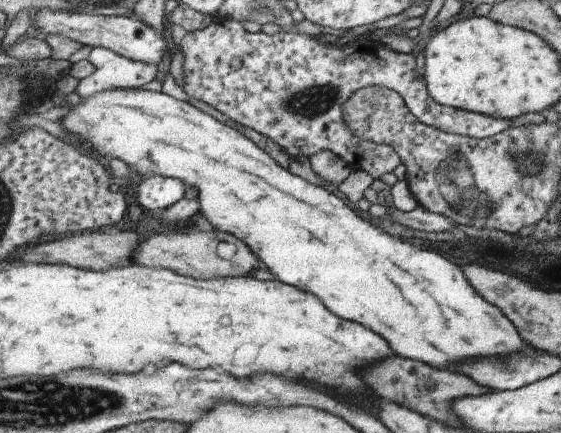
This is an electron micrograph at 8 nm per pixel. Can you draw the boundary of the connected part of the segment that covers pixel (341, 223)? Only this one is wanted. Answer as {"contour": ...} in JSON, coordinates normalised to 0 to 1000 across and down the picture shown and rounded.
{"contour":[[[196,206],[175,215],[162,229],[146,231],[143,242],[134,247],[121,245],[121,259],[130,256],[143,266],[148,279],[159,284],[160,296],[155,312],[143,309],[144,328],[159,328],[164,337],[164,351],[175,351],[185,358],[191,367],[210,365],[219,370],[225,381],[237,395],[246,395],[253,404],[264,400],[285,400],[285,404],[303,404],[303,409],[317,409],[324,418],[332,418],[332,427],[346,427],[357,436],[357,464],[360,464],[358,494],[371,501],[369,510],[378,520],[380,529],[394,531],[414,540],[419,547],[435,557],[458,589],[460,598],[472,617],[485,621],[485,633],[506,654],[528,658],[535,667],[545,667],[549,677],[563,677],[567,686],[574,686],[574,695],[581,695],[581,704],[588,704],[588,714],[595,714],[595,723],[602,723],[606,732],[638,741],[660,760],[667,760],[670,769],[681,769],[681,778],[688,778],[695,788],[695,799],[702,797],[702,813],[706,820],[718,822],[734,831],[747,831],[759,841],[775,845],[777,850],[802,850],[815,857],[811,843],[827,831],[840,831],[852,824],[909,824],[913,815],[934,815],[934,820],[952,820],[955,806],[936,792],[929,774],[922,767],[920,753],[895,714],[888,714],[884,704],[877,704],[873,695],[866,695],[859,681],[848,677],[848,667],[834,647],[825,617],[799,603],[795,594],[742,570],[731,557],[720,557],[713,547],[702,547],[688,533],[681,533],[672,524],[670,513],[663,506],[649,506],[642,501],[617,464],[610,464],[602,450],[595,450],[592,441],[585,441],[581,432],[572,427],[556,427],[553,418],[520,404],[513,390],[499,383],[472,346],[447,326],[437,309],[431,309],[422,298],[414,298],[410,289],[389,279],[385,270],[357,256],[353,247],[339,242],[328,233],[317,233],[296,215],[278,215],[271,210],[253,208],[221,208],[221,206]]]}

